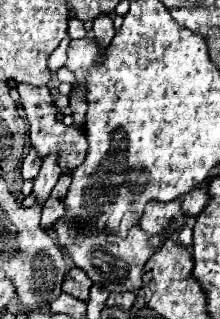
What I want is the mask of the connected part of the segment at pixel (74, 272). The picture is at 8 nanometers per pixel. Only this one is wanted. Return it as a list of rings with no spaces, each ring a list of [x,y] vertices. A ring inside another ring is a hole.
[[[74,266],[62,282],[62,292],[70,294],[74,298],[80,298],[80,300],[88,300],[88,288],[90,286],[92,286],[92,280],[88,280],[88,276],[84,276],[84,270]]]

